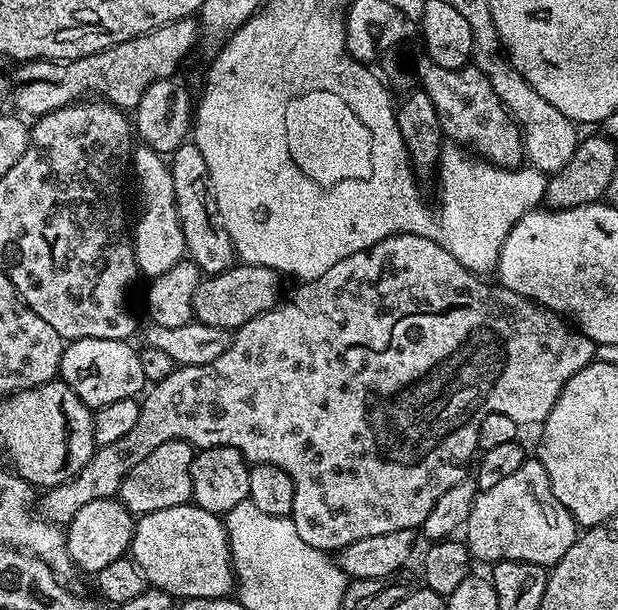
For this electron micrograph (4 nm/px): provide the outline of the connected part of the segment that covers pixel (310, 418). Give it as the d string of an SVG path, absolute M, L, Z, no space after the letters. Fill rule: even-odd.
M410 233L391 235L363 251L355 251L355 255L347 255L347 259L339 259L339 263L323 271L321 277L300 282L296 286L298 289L290 297L288 294L270 309L240 325L232 334L223 355L211 359L211 363L180 366L173 369L167 379L156 382L140 398L141 410L135 427L131 427L131 431L127 431L123 439L115 439L115 443L100 446L77 477L72 477L70 481L57 485L54 489L44 490L39 501L40 512L60 526L68 526L69 521L75 519L75 514L86 503L95 499L117 497L131 467L135 467L135 463L143 463L143 459L147 459L147 455L151 455L155 447L163 447L163 443L168 441L185 441L198 450L220 445L235 447L235 451L239 451L250 463L274 465L287 471L295 487L295 503L291 514L295 531L299 531L303 543L311 543L311 547L316 549L340 551L347 547L347 543L368 539L371 535L387 535L387 531L404 529L416 530L427 519L431 507L439 503L439 495L446 493L450 487L455 487L455 483L466 480L468 473L465 472L468 469L470 472L471 462L478 452L479 423L483 415L511 415L517 425L544 423L547 415L551 415L551 407L555 407L555 399L559 399L559 391L563 391L567 379L583 371L583 367L595 360L593 340L580 333L570 322L500 283L488 285L485 281L488 280L467 271L467 267L463 267L463 263L459 263L459 259L451 255L451 251L447 251L430 237Z

